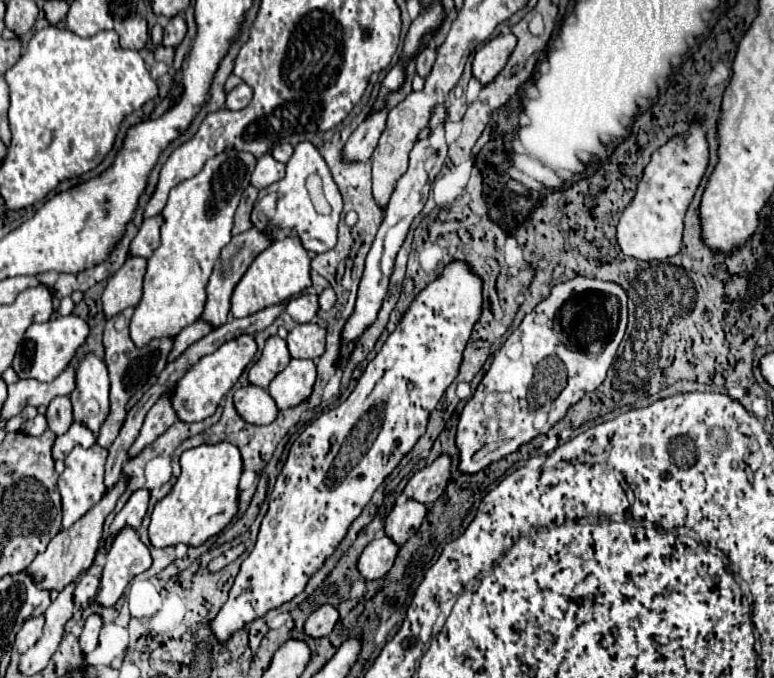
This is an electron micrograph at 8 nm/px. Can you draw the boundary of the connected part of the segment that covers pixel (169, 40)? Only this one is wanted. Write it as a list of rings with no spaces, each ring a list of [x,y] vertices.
[[[175,16],[167,22],[165,26],[165,36],[163,36],[163,46],[171,46],[177,48],[181,44],[181,40],[187,34],[187,24],[183,20],[183,16]]]

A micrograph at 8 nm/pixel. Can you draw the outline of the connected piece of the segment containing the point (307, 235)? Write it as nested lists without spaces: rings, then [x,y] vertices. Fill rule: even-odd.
[[[305,140],[305,142],[299,142],[295,146],[295,152],[287,162],[285,178],[259,192],[259,198],[257,198],[257,204],[253,208],[251,220],[253,220],[255,226],[259,224],[261,230],[263,228],[269,230],[275,240],[285,238],[285,236],[299,236],[309,252],[321,254],[321,252],[331,250],[335,246],[335,242],[337,242],[337,224],[339,224],[341,208],[343,208],[341,194],[337,192],[337,186],[335,186],[335,182],[333,182],[333,178],[329,174],[329,168],[327,168],[325,160],[321,158],[319,150],[311,142]],[[311,174],[317,174],[321,178],[323,192],[327,194],[327,200],[329,200],[329,206],[331,206],[329,214],[319,214],[315,210],[311,198],[309,198],[305,182],[307,182],[307,178]]]

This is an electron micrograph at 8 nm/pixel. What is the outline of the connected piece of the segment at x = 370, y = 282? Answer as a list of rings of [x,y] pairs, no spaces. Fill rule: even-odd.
[[[437,106],[433,110],[433,120],[429,124],[431,128],[431,134],[429,138],[417,142],[409,154],[409,168],[407,172],[397,180],[397,188],[393,192],[393,200],[389,200],[389,206],[385,210],[385,218],[379,226],[379,232],[373,240],[373,246],[367,254],[367,260],[365,260],[365,272],[363,272],[363,278],[361,278],[361,284],[359,284],[359,294],[357,294],[357,302],[355,302],[355,310],[351,314],[351,318],[347,320],[347,324],[343,326],[343,332],[341,332],[341,352],[339,352],[339,362],[341,358],[347,354],[347,344],[349,342],[355,342],[361,338],[361,334],[377,320],[377,312],[387,296],[387,288],[389,288],[389,278],[393,274],[393,264],[395,264],[395,256],[401,248],[401,244],[405,242],[407,238],[407,232],[409,232],[409,226],[411,222],[415,220],[415,216],[423,210],[425,202],[427,202],[427,194],[431,190],[431,184],[435,180],[435,176],[439,174],[443,162],[445,162],[445,156],[447,156],[447,142],[445,142],[445,116],[447,116],[447,110],[443,106]]]

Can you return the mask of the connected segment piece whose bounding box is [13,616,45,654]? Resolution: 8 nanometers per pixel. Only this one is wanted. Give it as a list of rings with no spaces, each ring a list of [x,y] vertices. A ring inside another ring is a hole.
[[[37,616],[37,618],[29,618],[29,620],[23,624],[23,628],[17,632],[15,642],[13,642],[19,654],[27,652],[27,650],[39,640],[39,636],[41,636],[41,632],[43,632],[43,622],[45,622],[45,618],[43,618],[43,616]]]

